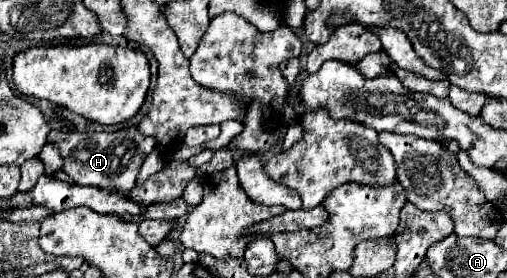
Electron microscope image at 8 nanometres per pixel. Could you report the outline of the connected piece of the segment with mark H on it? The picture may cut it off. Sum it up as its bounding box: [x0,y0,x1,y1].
[47,127,155,193]

